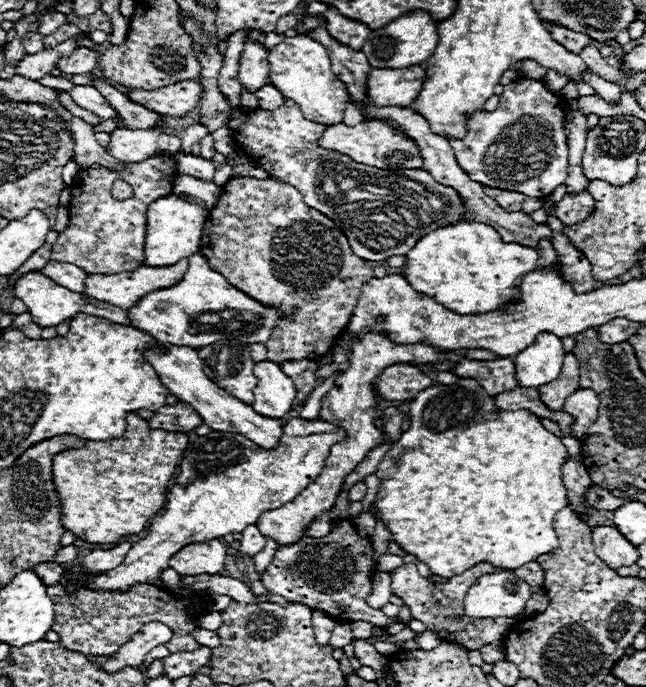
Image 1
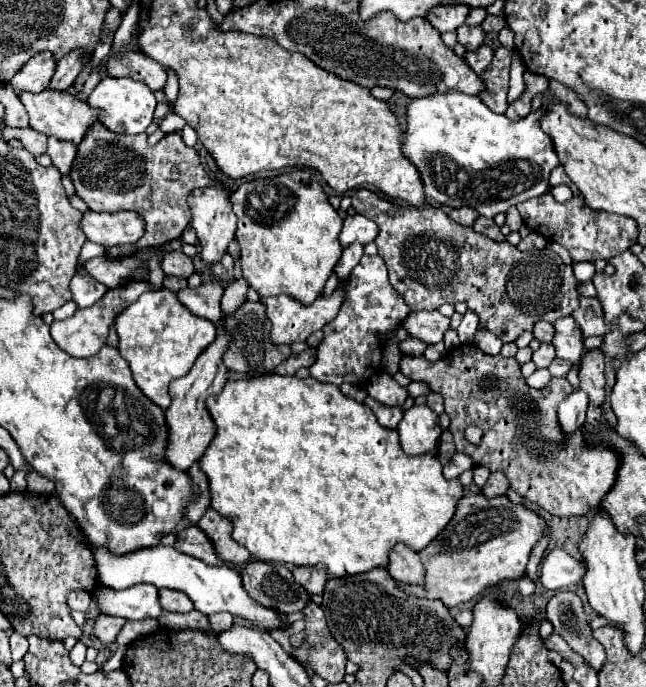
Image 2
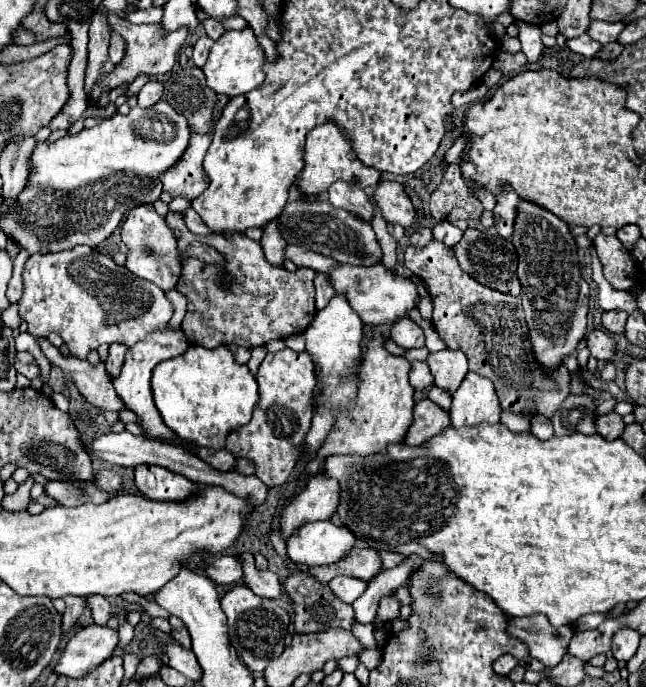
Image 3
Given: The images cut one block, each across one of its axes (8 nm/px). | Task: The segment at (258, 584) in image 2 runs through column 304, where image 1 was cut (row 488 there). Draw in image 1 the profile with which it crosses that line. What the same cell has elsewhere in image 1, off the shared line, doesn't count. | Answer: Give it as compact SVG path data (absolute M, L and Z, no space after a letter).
M592 484L590 490L586 492L586 502L590 508L596 508L596 510L616 510L618 504L624 502L624 498L616 498L606 488Z

